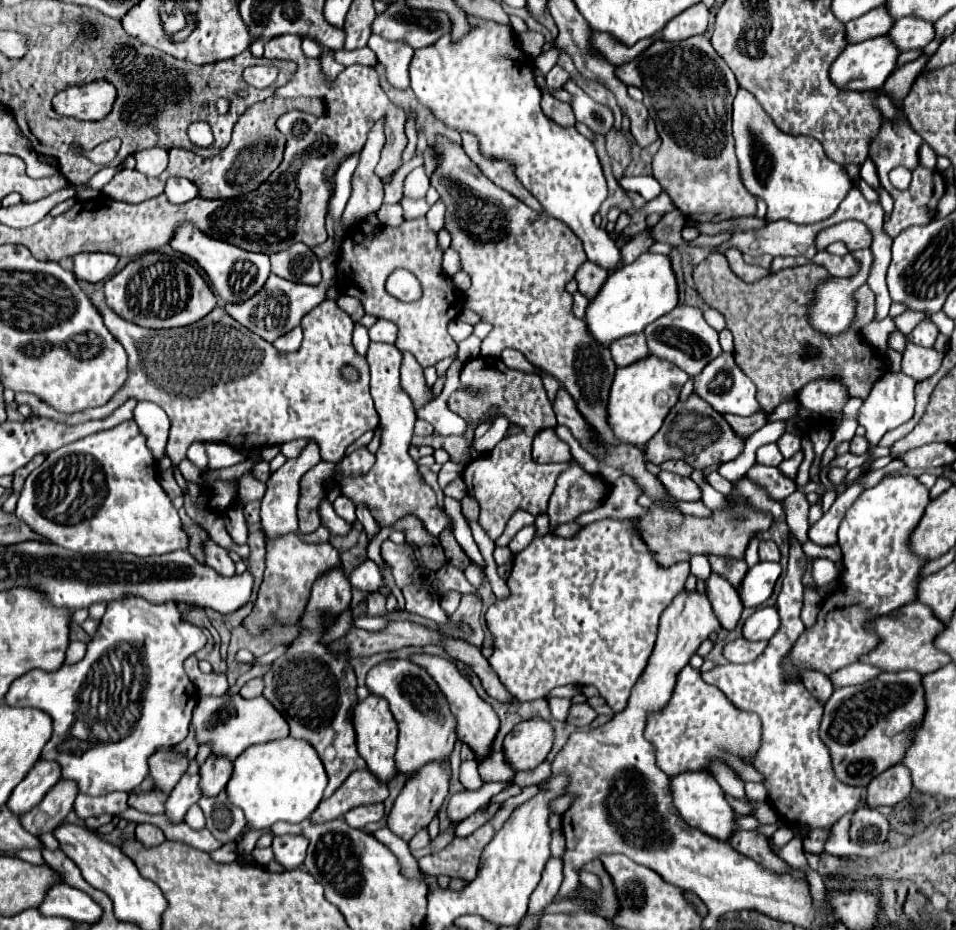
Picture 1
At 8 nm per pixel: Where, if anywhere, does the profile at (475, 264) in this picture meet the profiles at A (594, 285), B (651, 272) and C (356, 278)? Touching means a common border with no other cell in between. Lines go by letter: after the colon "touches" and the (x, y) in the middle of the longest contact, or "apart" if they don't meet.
A: touches (578, 267)
B: touches (592, 335)
C: touches (463, 300)

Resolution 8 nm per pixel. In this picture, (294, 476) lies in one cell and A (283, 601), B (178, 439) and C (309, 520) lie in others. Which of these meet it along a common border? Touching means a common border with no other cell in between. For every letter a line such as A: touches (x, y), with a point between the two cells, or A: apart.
A: touches (280, 535)
B: touches (317, 447)
C: touches (299, 492)

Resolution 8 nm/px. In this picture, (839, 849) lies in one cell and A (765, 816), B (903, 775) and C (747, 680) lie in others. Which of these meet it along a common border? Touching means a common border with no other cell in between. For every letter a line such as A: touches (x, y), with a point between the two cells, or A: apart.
A: apart
B: touches (866, 798)
C: touches (848, 812)

